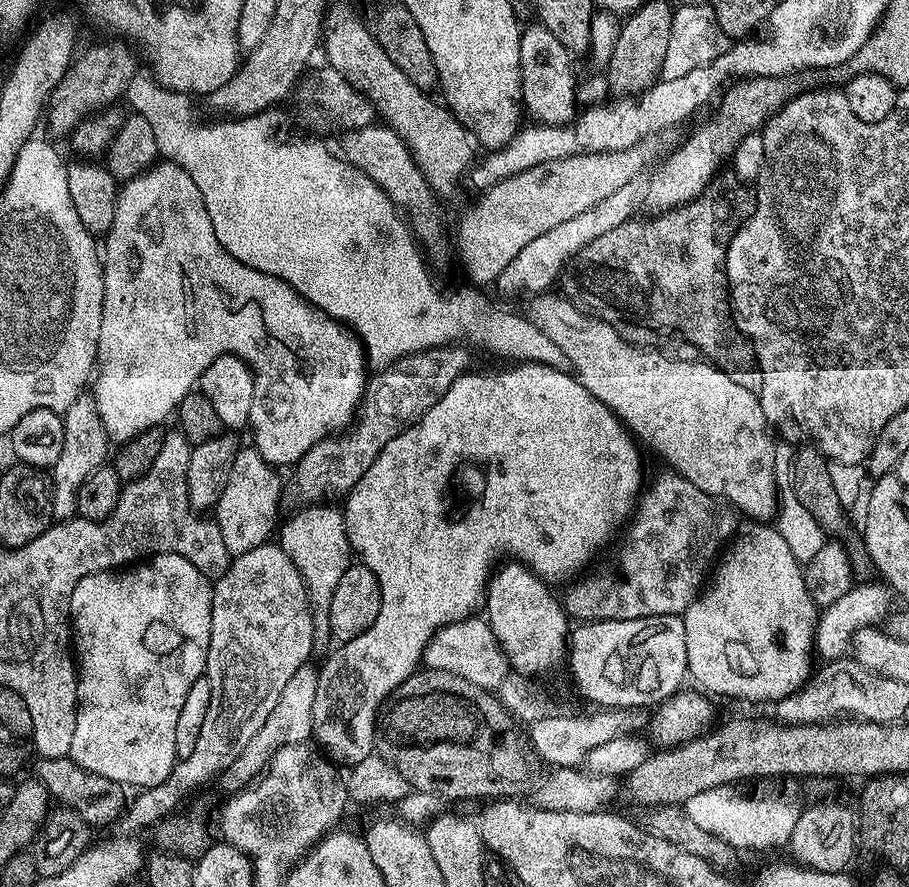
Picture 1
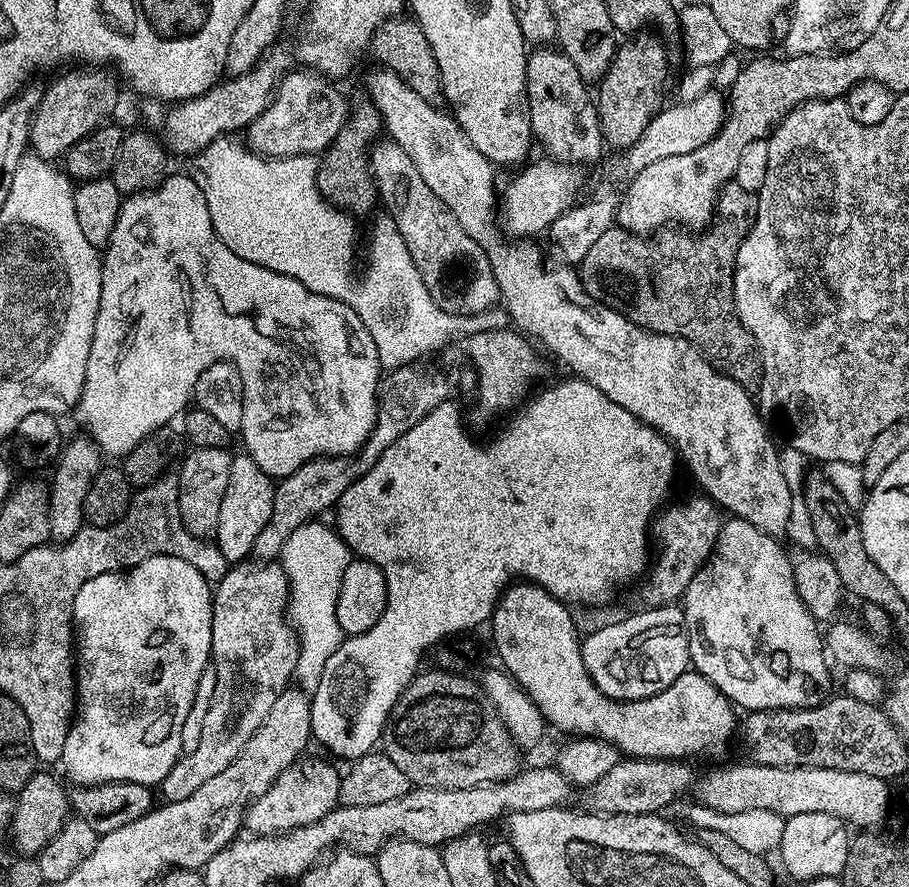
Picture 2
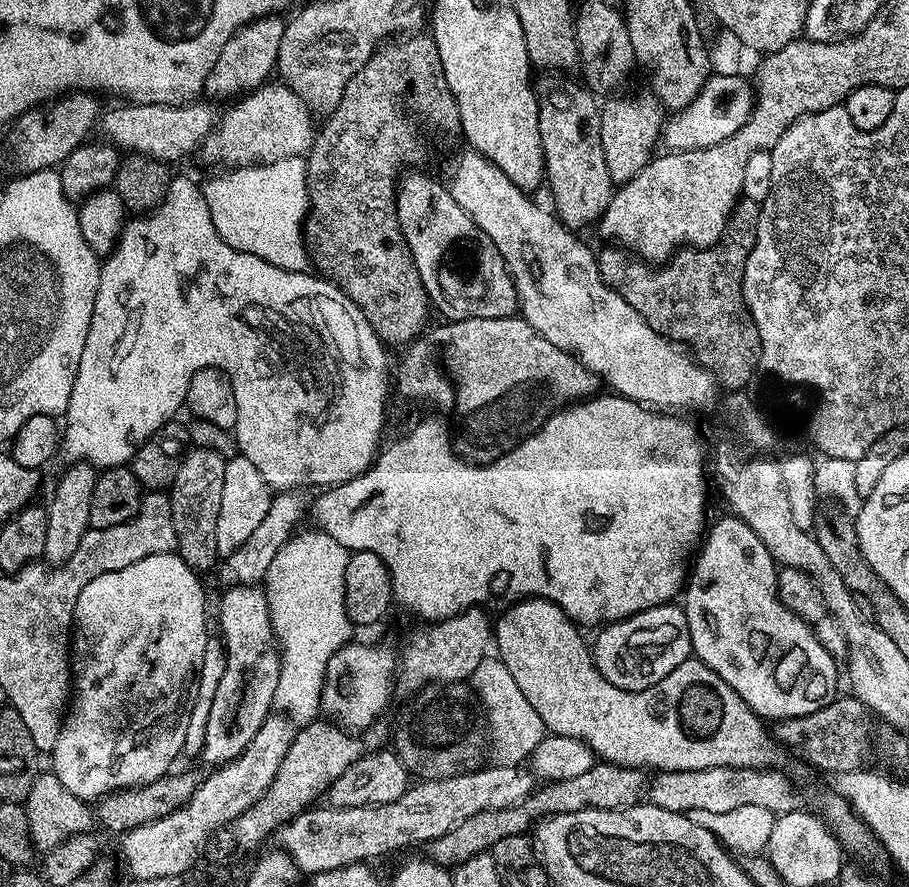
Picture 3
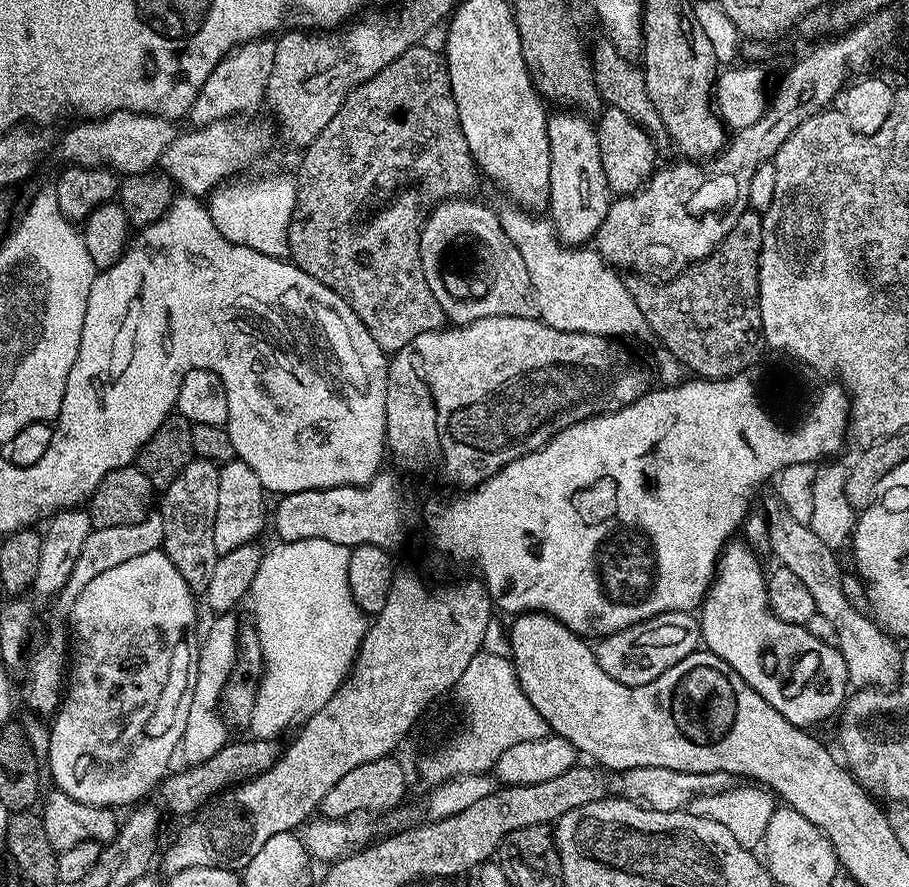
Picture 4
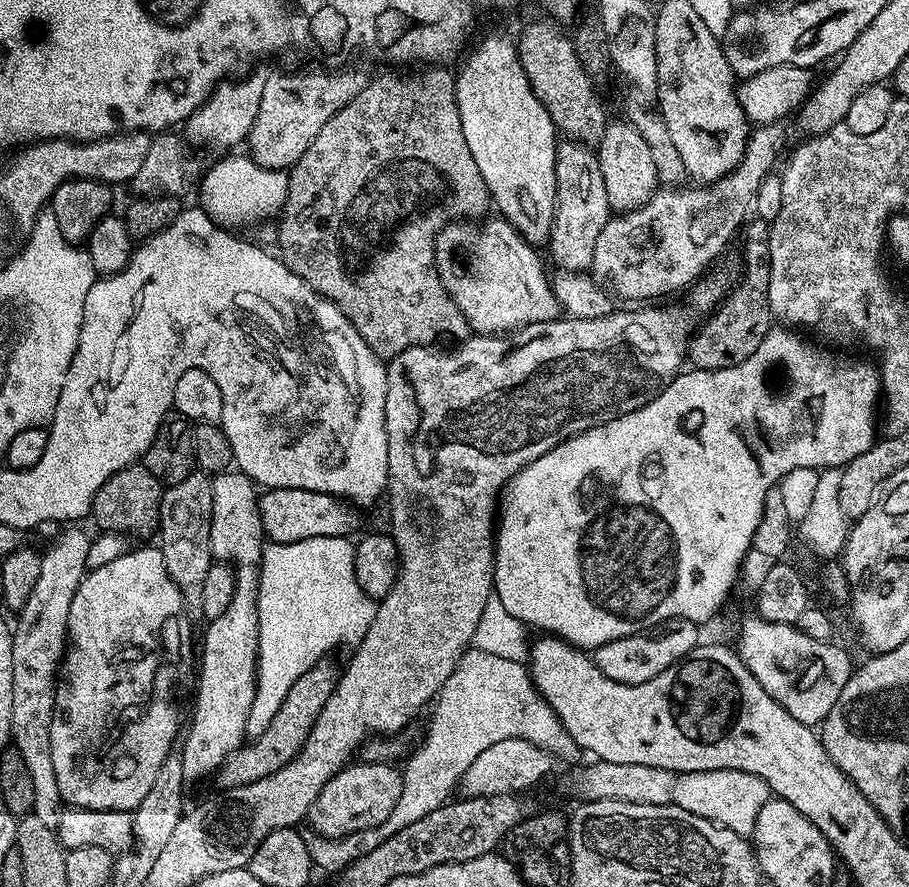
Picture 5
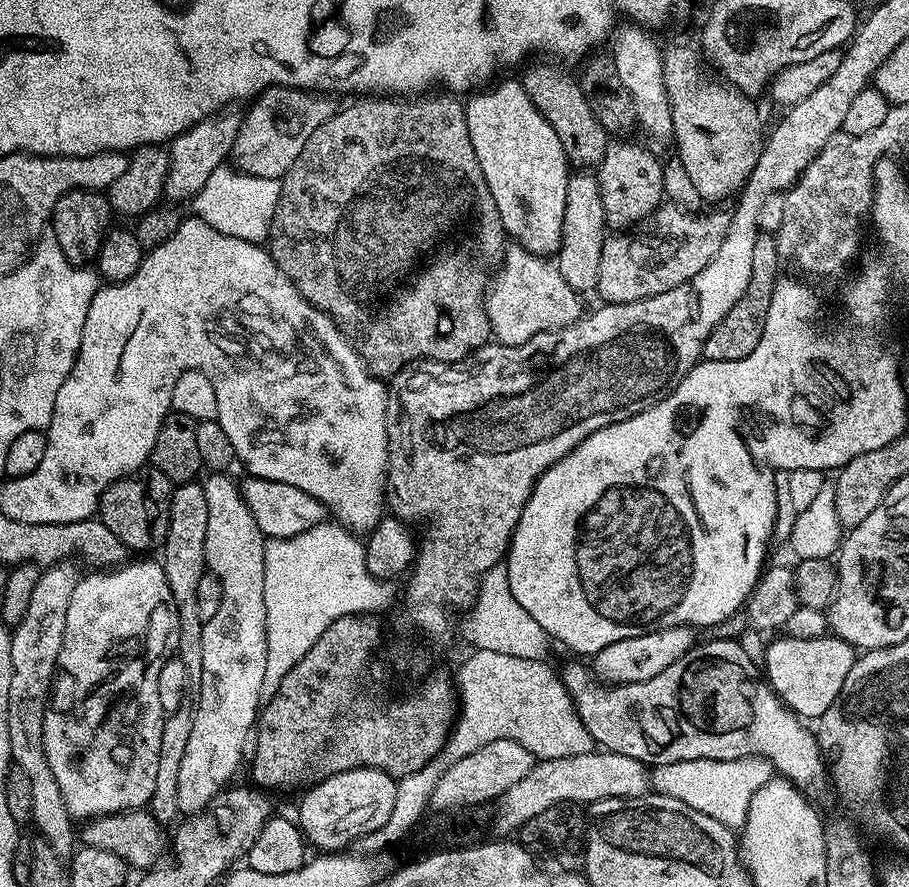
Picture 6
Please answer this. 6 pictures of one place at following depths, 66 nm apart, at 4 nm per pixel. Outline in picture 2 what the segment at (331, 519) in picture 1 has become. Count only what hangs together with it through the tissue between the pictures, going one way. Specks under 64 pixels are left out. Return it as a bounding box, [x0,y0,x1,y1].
[278,522,350,693]

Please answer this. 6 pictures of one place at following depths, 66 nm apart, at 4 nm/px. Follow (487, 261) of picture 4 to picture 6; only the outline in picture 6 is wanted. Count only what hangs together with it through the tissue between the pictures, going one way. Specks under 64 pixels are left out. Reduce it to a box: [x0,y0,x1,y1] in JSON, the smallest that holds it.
[486,243,582,346]

